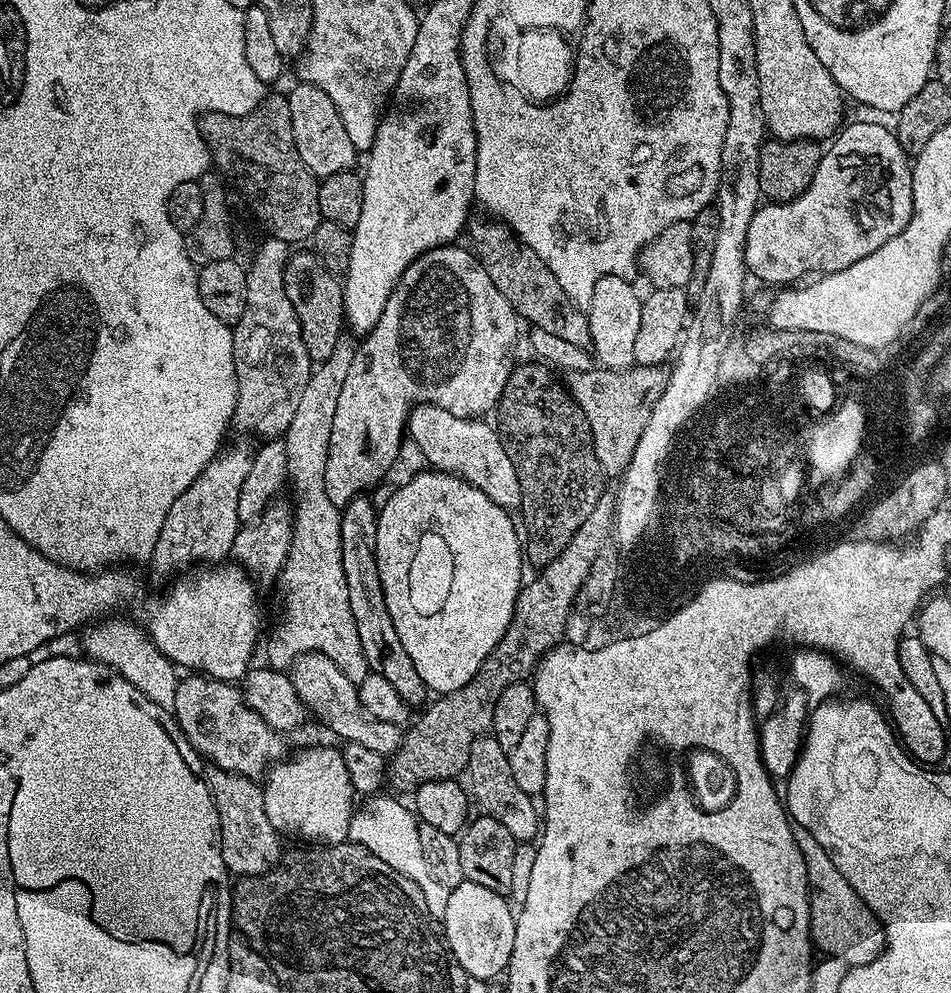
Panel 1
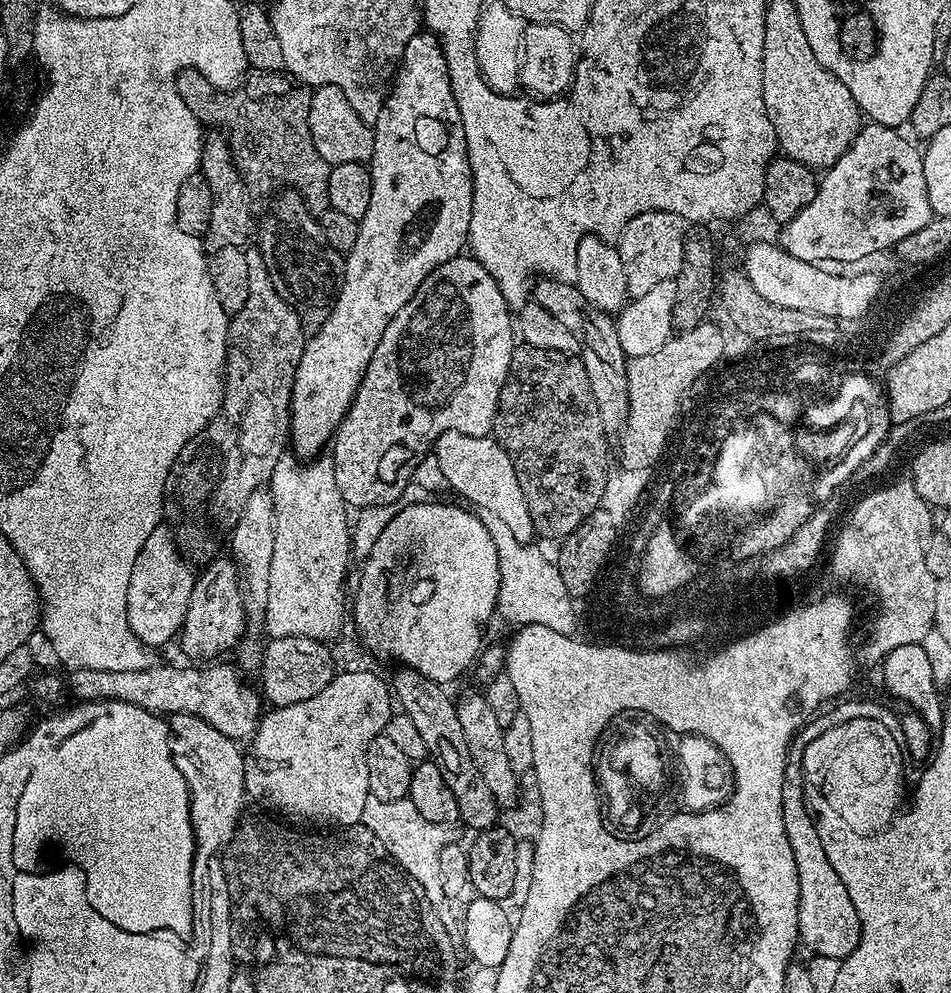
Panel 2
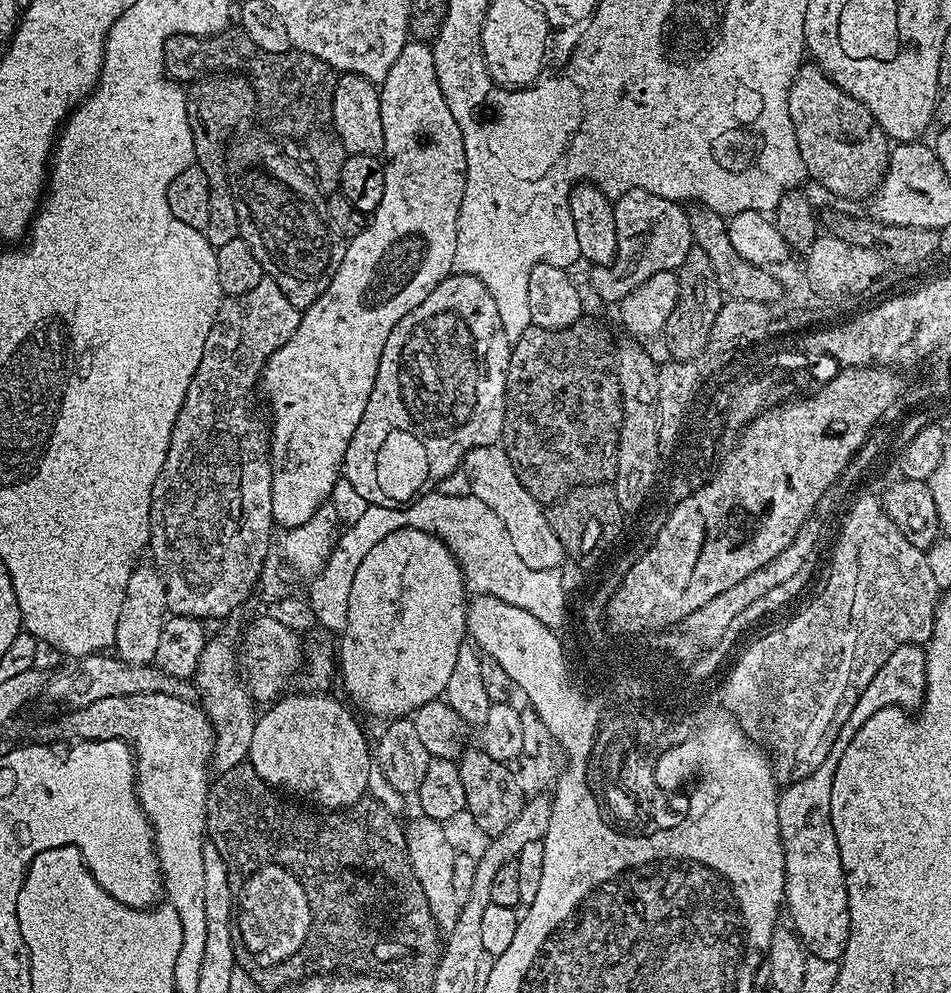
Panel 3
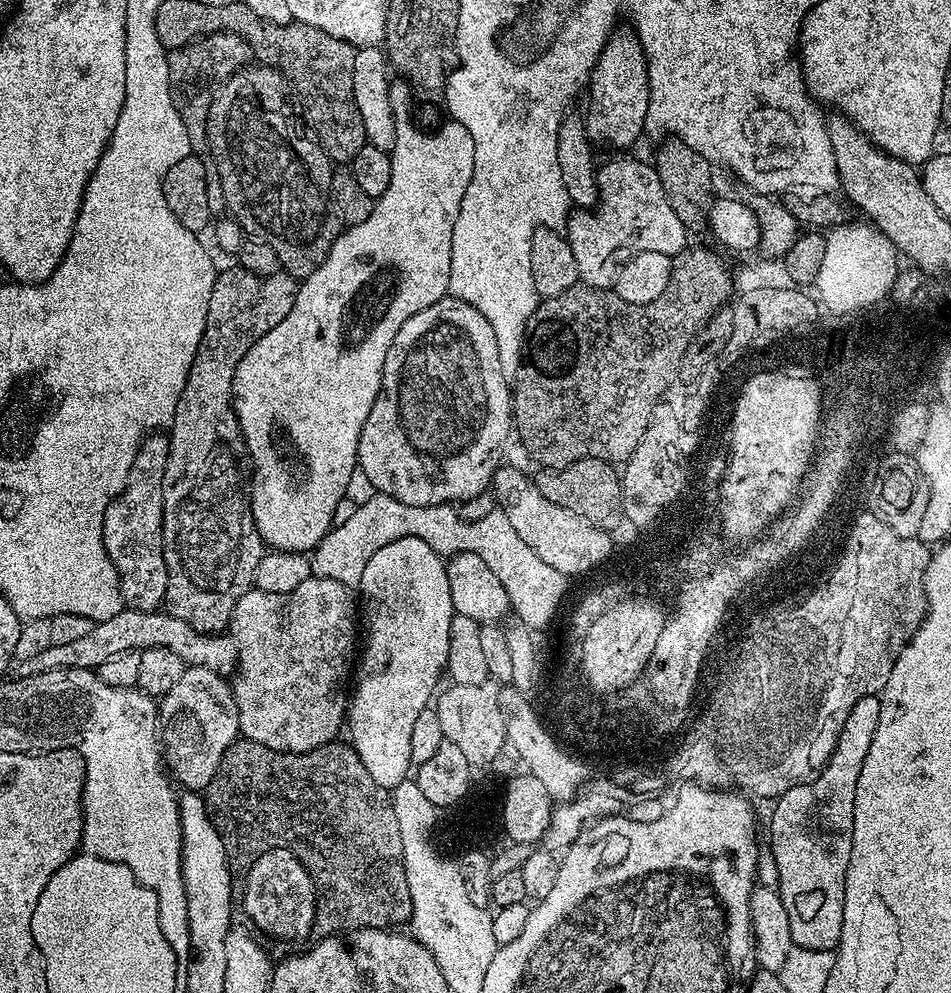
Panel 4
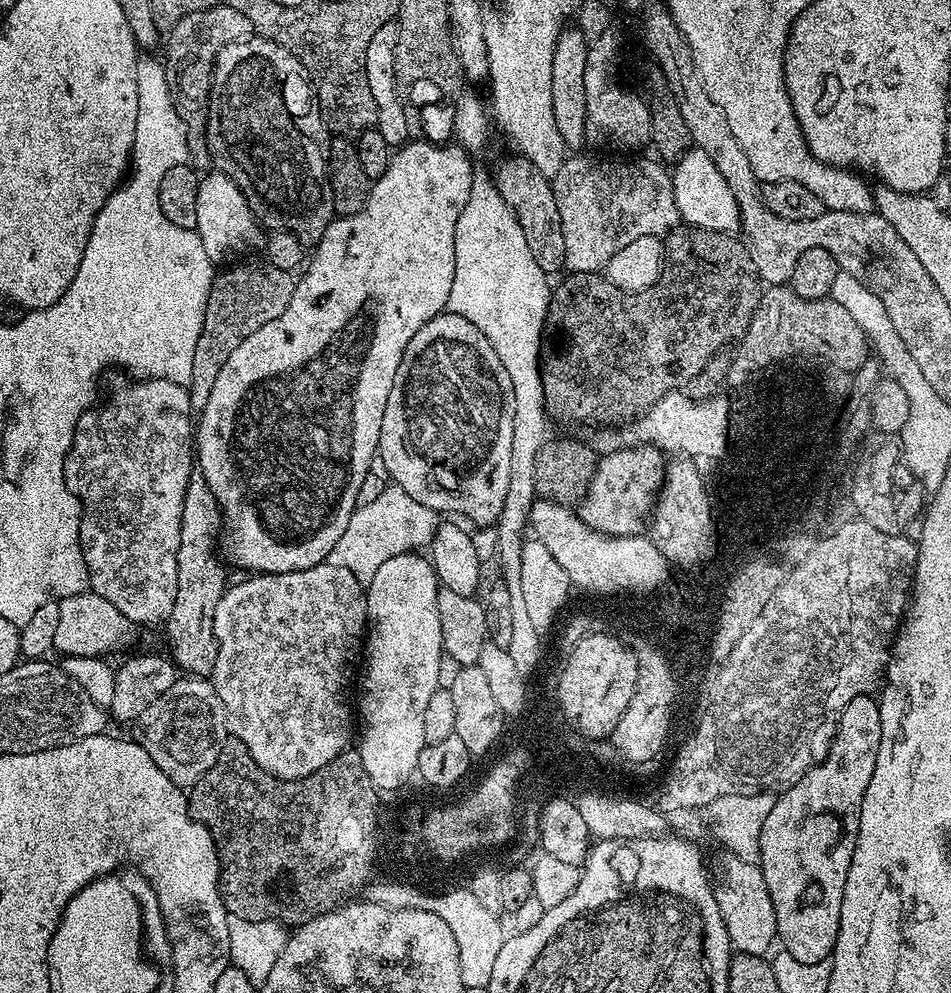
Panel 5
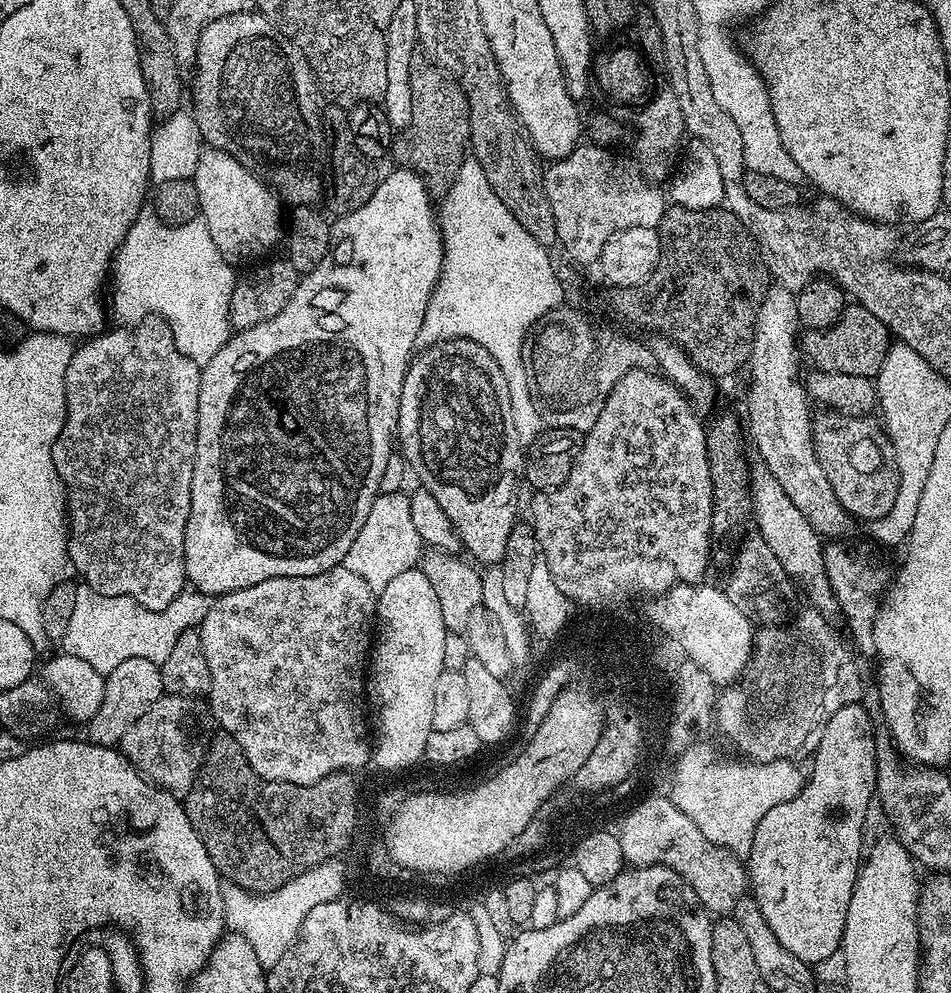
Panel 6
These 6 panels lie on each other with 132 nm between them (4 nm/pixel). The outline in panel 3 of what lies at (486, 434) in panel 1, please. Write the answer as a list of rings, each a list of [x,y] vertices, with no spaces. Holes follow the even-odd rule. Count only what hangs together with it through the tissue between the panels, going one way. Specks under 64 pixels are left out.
[[[501,445],[472,448],[462,461],[462,468],[471,484],[471,495],[489,506],[506,527],[507,534],[512,534],[514,546],[522,560],[532,568],[546,568],[558,562],[560,546],[557,536],[552,536],[546,528],[542,516],[530,493],[521,484],[514,472],[513,464]]]

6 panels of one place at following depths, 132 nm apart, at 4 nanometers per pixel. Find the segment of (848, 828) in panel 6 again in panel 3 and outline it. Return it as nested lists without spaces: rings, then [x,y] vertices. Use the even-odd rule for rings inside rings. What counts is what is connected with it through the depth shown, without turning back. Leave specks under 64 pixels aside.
[[[903,644],[890,654],[890,658],[874,674],[874,682],[862,690],[862,698],[854,702],[850,718],[842,722],[838,738],[832,747],[832,755],[806,778],[787,785],[778,796],[778,826],[784,847],[784,904],[786,916],[792,919],[791,927],[804,945],[808,956],[827,960],[839,960],[850,938],[850,910],[846,882],[842,870],[842,858],[838,854],[838,838],[834,838],[834,826],[830,822],[830,790],[834,782],[837,758],[846,750],[850,738],[858,734],[862,722],[878,710],[903,705],[904,687],[922,682],[926,678],[927,651],[919,644]]]

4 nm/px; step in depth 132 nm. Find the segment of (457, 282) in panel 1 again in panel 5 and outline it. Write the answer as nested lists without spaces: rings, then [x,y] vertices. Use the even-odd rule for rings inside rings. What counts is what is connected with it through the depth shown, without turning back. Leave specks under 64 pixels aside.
[[[447,310],[440,313],[439,316],[430,318],[430,322],[426,322],[426,326],[422,326],[422,330],[418,330],[418,334],[414,334],[414,338],[410,338],[410,342],[406,346],[406,354],[402,354],[402,362],[398,366],[398,370],[394,374],[394,386],[390,386],[390,398],[386,398],[386,414],[382,414],[382,430],[380,431],[380,446],[378,449],[379,463],[384,463],[384,468],[388,471],[388,476],[393,485],[402,490],[406,490],[406,494],[410,494],[410,498],[414,498],[414,502],[422,502],[426,506],[435,508],[437,513],[457,512],[460,516],[465,516],[468,520],[473,520],[476,526],[492,526],[495,525],[499,514],[502,512],[502,502],[506,502],[506,490],[510,490],[510,437],[514,435],[514,394],[510,386],[510,374],[506,374],[506,366],[502,366],[502,362],[498,362],[498,354],[494,354],[494,346],[490,346],[490,342],[486,342],[486,334],[482,334],[482,330],[478,330],[478,326],[474,326],[474,322],[466,322],[466,318],[462,318],[458,314]]]

